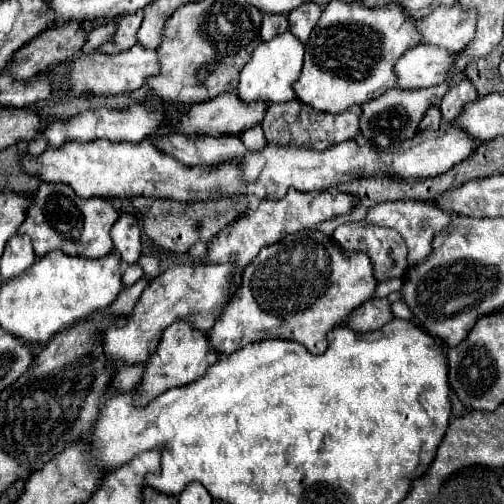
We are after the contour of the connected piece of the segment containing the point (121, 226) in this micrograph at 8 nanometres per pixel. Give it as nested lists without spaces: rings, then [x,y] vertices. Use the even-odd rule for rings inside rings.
[[[121,212],[117,224],[111,228],[111,240],[123,262],[133,264],[141,256],[141,226],[137,216]]]

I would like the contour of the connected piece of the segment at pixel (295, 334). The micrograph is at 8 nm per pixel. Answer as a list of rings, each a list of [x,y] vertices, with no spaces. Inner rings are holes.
[[[301,230],[263,248],[259,256],[247,264],[241,274],[241,284],[231,296],[231,302],[225,306],[223,316],[211,328],[209,340],[223,354],[231,354],[249,342],[265,338],[295,340],[301,342],[311,354],[323,354],[329,346],[329,332],[343,326],[347,316],[355,312],[359,304],[373,298],[377,284],[371,260],[365,252],[347,252],[321,230]]]

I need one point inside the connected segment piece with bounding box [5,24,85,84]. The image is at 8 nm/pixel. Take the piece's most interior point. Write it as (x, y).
(56, 45)

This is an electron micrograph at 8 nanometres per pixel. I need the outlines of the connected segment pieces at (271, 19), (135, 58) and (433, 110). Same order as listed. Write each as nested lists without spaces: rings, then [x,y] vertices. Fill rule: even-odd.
[[[285,14],[263,16],[263,22],[261,22],[261,38],[263,38],[263,42],[267,42],[273,36],[283,34],[287,28],[289,28],[289,22],[287,22],[287,16]]]
[[[135,44],[129,52],[121,52],[115,56],[109,54],[89,54],[75,58],[71,62],[71,88],[75,92],[93,92],[93,94],[125,94],[143,86],[147,76],[159,72],[155,50],[145,50],[141,44]]]
[[[431,106],[423,116],[423,120],[419,122],[419,130],[423,132],[427,128],[439,128],[439,126],[441,126],[441,110],[437,106]]]

